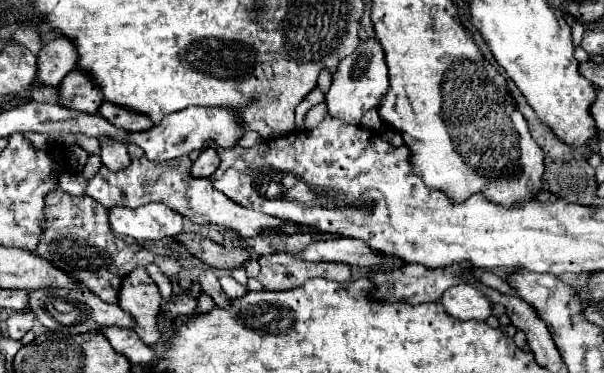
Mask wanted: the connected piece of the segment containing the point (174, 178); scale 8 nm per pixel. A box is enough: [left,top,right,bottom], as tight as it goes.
[86,156,298,236]

